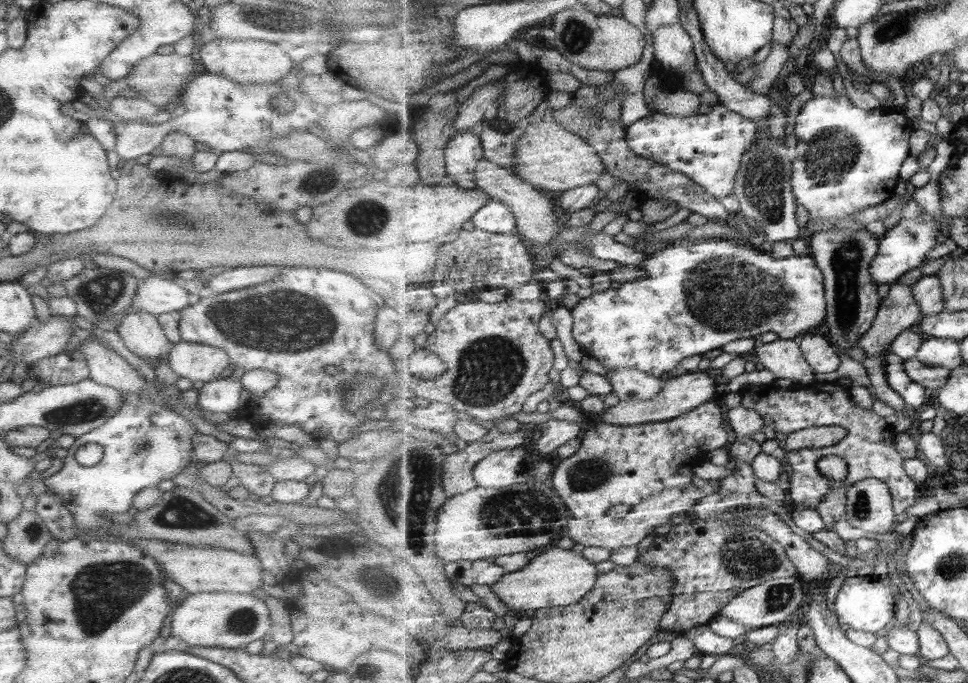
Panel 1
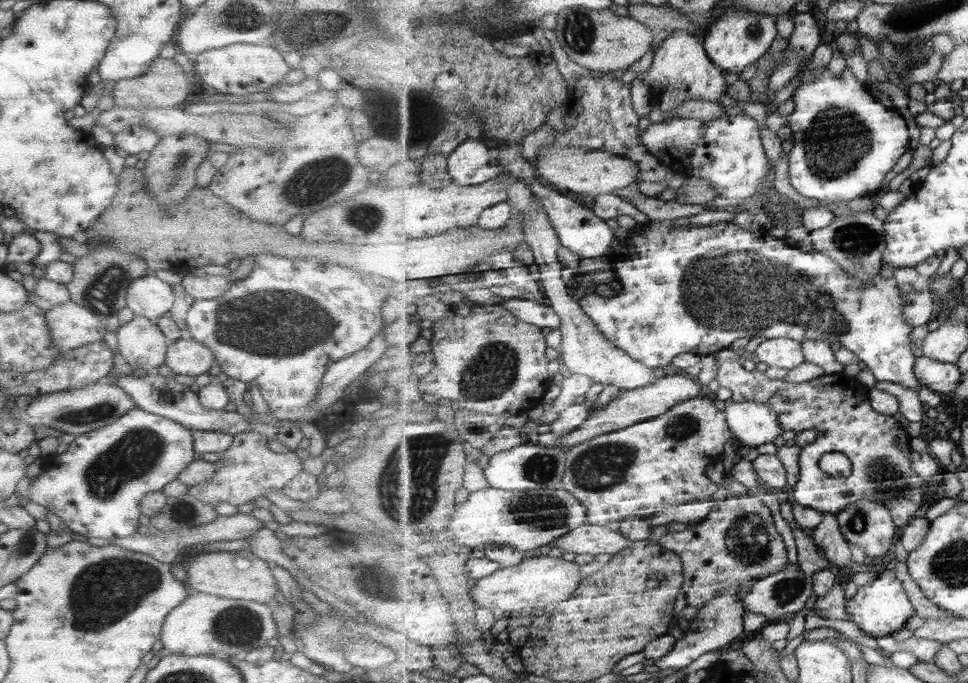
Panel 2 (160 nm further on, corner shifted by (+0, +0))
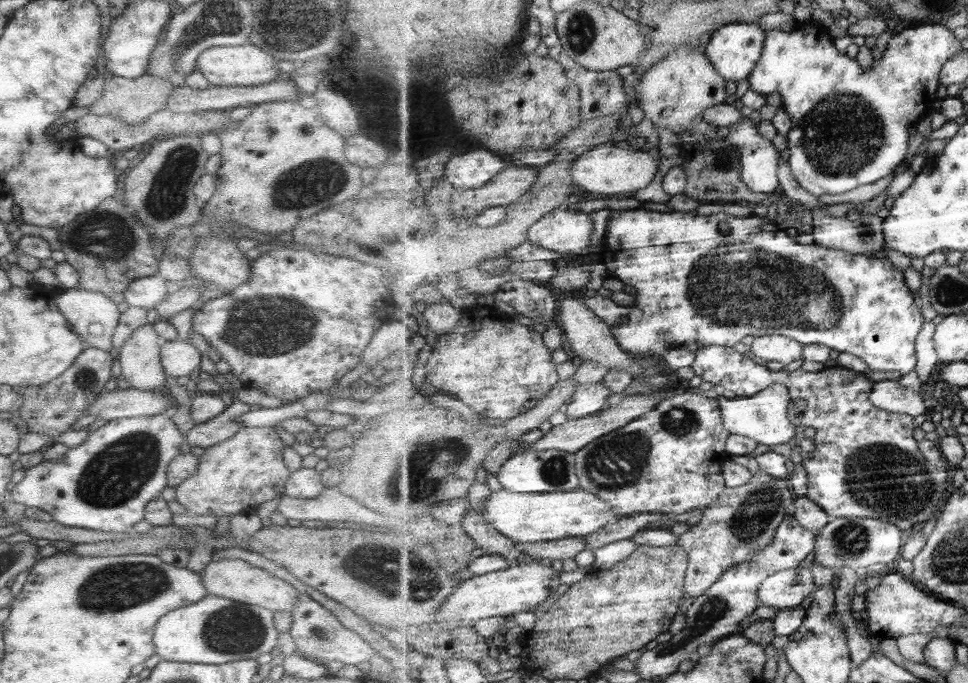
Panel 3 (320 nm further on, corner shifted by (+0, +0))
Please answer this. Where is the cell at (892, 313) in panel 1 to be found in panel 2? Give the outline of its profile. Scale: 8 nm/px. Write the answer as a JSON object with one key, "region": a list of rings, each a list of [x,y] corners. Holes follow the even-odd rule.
{"region":[[[916,267],[895,270],[894,276],[904,302],[907,322],[919,327],[939,318],[933,302],[929,277],[922,276]]]}

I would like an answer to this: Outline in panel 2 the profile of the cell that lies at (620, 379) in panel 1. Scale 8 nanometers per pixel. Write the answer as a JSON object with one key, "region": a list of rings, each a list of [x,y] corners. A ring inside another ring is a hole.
{"region":[[[561,261],[540,265],[540,281],[545,290],[545,296],[551,302],[551,307],[563,319],[563,324],[559,329],[562,336],[560,362],[565,377],[574,374],[587,375],[595,382],[619,385],[625,390],[643,388],[653,384],[660,373],[634,360],[629,354],[625,354],[620,347],[615,347],[613,342],[607,340],[607,336],[599,332],[597,324],[591,322],[591,318],[585,314],[585,310],[578,303],[573,302],[571,294],[567,292],[567,284],[563,280],[563,274],[561,274],[565,267]]]}

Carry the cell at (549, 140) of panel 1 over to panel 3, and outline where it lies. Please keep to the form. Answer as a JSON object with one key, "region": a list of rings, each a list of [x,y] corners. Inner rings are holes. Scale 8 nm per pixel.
{"region":[[[613,142],[599,145],[593,150],[582,154],[570,170],[579,192],[587,191],[593,194],[627,194],[637,192],[641,188],[651,186],[657,178],[659,161],[649,149],[619,148]]]}

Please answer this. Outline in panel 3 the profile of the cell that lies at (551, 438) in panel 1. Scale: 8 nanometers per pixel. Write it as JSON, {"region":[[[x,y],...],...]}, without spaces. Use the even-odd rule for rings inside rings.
{"region":[[[604,380],[595,386],[581,387],[572,396],[572,401],[567,405],[565,414],[569,416],[569,420],[597,415],[609,408],[607,398],[613,393]]]}

